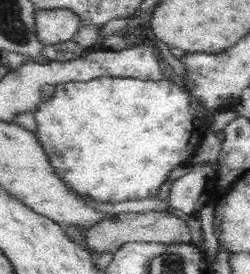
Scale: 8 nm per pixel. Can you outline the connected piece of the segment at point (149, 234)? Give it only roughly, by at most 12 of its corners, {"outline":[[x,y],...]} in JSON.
{"outline":[[170,212],[108,215],[85,244],[114,255],[125,243],[192,243]]}

